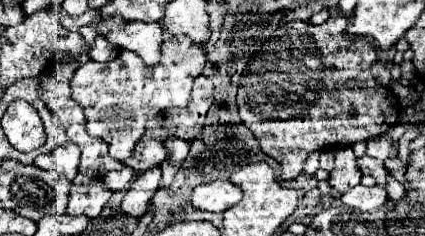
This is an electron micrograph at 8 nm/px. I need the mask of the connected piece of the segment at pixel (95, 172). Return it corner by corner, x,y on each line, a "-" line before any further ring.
78,133
74,141
82,149
82,159
80,159
80,173
102,179
108,171
120,169
122,165
108,155
108,145
96,137
90,137
88,133

